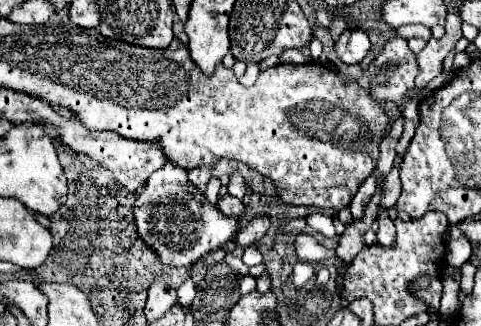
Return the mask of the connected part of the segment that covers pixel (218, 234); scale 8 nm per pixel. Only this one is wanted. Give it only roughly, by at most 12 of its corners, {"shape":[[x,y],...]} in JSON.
{"shape":[[171,162],[133,206],[161,264],[191,266],[235,242],[225,216]]}

